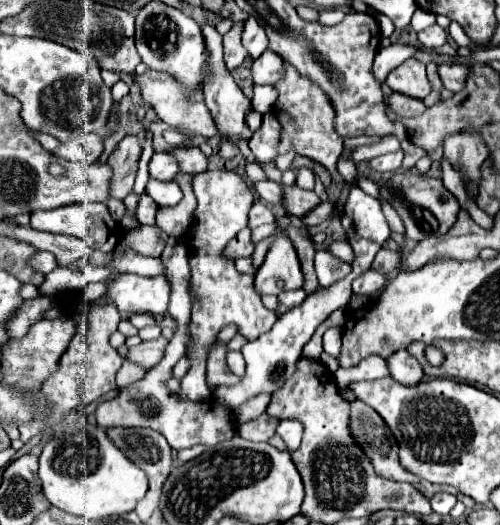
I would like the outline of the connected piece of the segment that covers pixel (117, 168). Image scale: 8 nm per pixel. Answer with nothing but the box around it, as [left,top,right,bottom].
[108,134,142,198]

